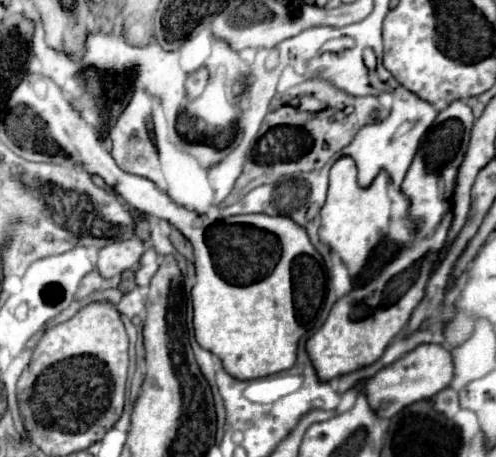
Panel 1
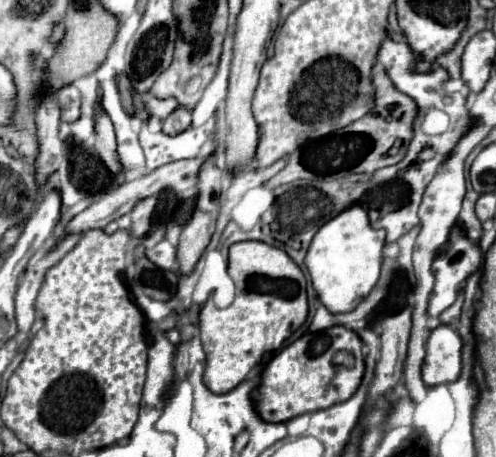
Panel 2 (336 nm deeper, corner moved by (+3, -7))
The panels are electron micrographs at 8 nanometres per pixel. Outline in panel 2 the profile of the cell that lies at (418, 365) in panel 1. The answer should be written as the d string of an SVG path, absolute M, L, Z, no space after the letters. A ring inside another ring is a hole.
M450 325L436 327L426 341L422 379L428 387L452 383L462 371L462 337Z

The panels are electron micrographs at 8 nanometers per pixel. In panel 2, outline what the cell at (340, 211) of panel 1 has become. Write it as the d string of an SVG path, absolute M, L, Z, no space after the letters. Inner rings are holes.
M360 205L350 207L318 229L306 255L306 267L322 305L330 313L350 313L362 299L370 295L380 277L384 237L386 231L374 229L368 213Z

